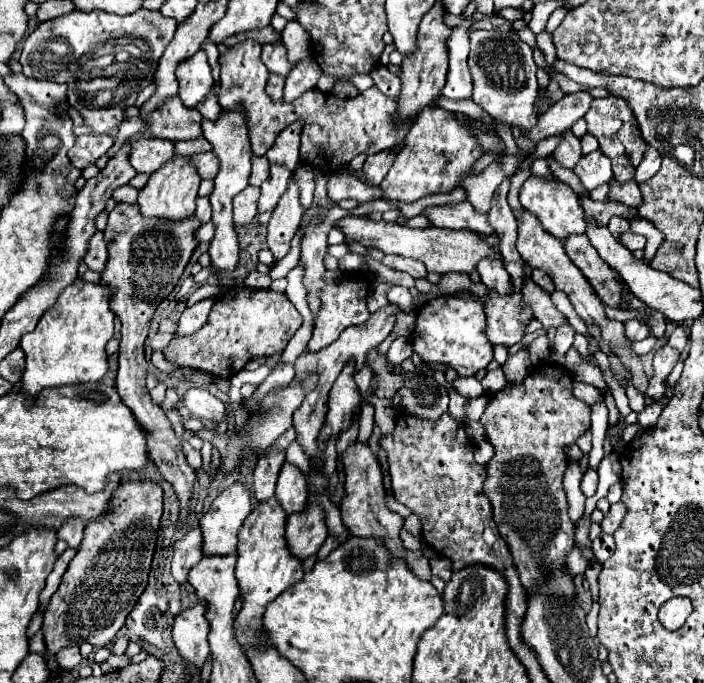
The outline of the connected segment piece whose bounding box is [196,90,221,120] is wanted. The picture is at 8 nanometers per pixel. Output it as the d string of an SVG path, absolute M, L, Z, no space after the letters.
M211 90L208 97L204 100L205 102L201 102L196 108L202 114L202 116L206 119L215 120L218 118L221 110L221 106L219 105L218 96L214 93L214 90Z

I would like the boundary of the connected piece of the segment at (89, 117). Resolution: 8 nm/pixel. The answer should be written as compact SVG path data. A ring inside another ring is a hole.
M74 10L70 14L38 24L38 28L24 42L20 64L22 64L22 72L28 78L36 78L36 80L60 80L54 78L60 72L68 84L68 94L66 94L68 104L80 112L84 122L90 128L94 128L96 134L104 134L116 124L120 124L122 120L126 120L124 110L128 106L134 106L140 90L154 82L158 60L166 50L166 46L170 44L170 40L174 38L174 32L176 32L174 20L162 16L158 10L138 10L130 16L114 16L106 12L86 14ZM122 50L126 50L126 58L128 58L126 70L114 68L116 64L112 64L100 68L100 74L96 74L98 66L92 66L94 58L106 54L118 54ZM98 78L108 80L108 90L102 90L102 86L94 88L94 84L98 84L96 82Z

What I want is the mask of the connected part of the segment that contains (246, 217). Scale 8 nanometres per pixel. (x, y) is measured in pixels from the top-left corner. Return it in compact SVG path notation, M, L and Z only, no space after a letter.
M248 186L233 199L233 222L236 226L246 226L254 222L258 214L256 210L258 198L260 198L260 188Z

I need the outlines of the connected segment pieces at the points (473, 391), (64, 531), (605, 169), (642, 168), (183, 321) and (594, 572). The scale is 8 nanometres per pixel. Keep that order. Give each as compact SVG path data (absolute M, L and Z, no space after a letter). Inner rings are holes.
M470 376L470 378L456 378L456 380L454 380L454 388L456 388L456 392L458 392L460 396L464 396L466 400L472 400L472 398L484 394L480 382L478 382L474 376Z
M70 518L62 524L62 528L58 528L58 538L66 540L66 544L70 548L78 548L78 544L82 542L84 536L84 522L80 518Z
M600 150L582 154L578 164L574 166L574 172L586 190L594 190L614 178L612 168L610 168L610 158L606 154L602 154Z
M648 146L642 164L636 168L636 182L638 182L638 184L640 184L640 182L646 182L646 180L652 178L658 170L660 170L660 154L658 154L652 146Z
M206 298L194 306L188 306L178 322L178 336L188 336L188 334L194 334L196 330L200 330L204 324L206 324L206 318L208 318L208 312L212 308L212 304L216 302L216 298Z
M595 560L596 562L591 563L586 572L585 576L590 584L590 592L594 602L598 601L599 598L599 587L598 587L598 575L602 570L602 563Z

